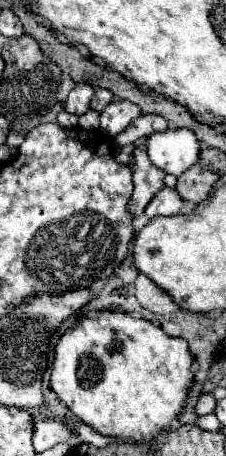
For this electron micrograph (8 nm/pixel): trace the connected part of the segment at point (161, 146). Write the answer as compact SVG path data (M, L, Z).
M169 129L147 139L147 153L153 165L179 177L199 161L201 143L191 129Z

